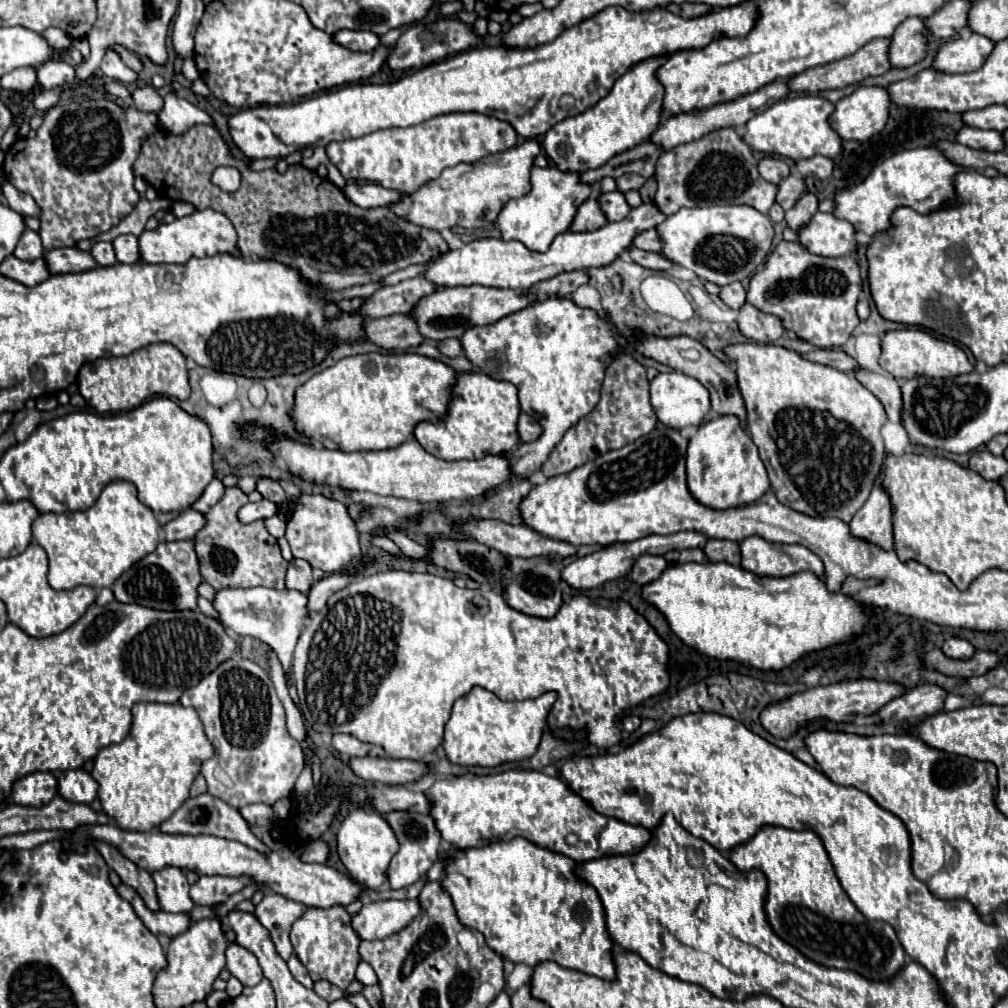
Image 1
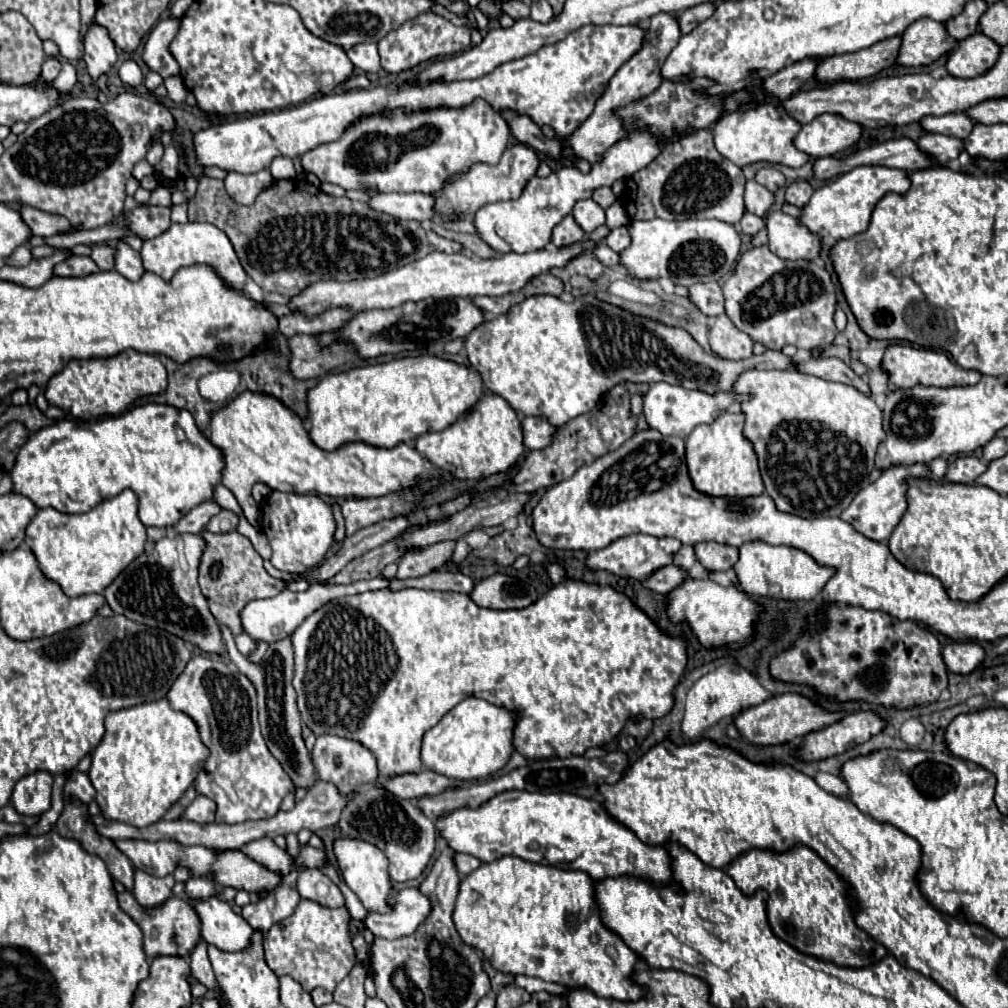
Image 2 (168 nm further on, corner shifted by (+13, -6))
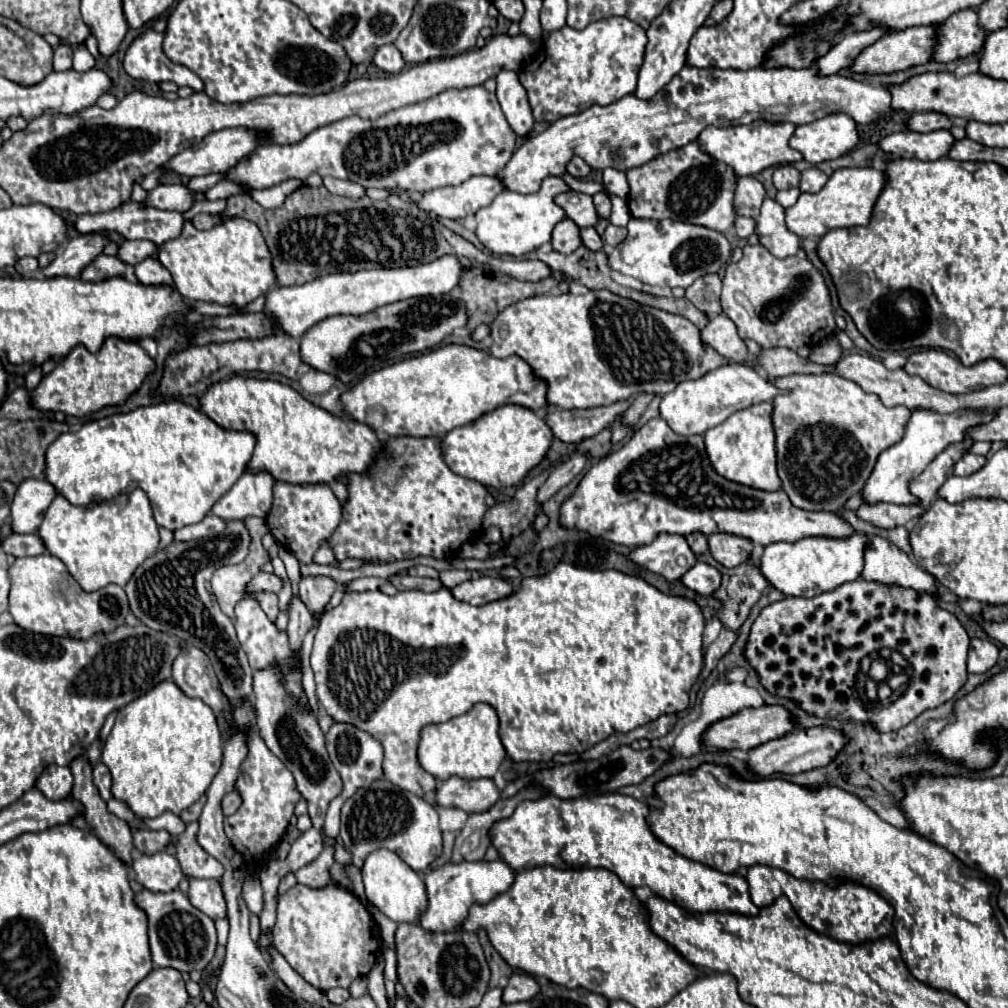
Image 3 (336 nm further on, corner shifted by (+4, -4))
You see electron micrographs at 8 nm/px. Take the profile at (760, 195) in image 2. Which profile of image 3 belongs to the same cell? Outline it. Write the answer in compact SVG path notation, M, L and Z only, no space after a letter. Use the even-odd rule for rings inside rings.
M740 177L736 187L736 199L734 199L736 213L756 219L762 207L762 199L766 199L764 185L756 177Z

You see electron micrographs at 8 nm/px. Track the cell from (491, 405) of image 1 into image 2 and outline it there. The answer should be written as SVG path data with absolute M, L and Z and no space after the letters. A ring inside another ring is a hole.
M487 391L481 401L461 415L451 427L441 433L421 435L415 441L417 451L427 457L437 469L451 473L455 479L481 481L511 469L525 451L523 427L513 407L499 395ZM445 465L445 467L439 467Z

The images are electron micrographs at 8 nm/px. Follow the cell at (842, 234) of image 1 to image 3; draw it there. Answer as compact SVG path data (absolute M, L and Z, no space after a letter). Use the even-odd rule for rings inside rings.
M764 199L760 217L756 219L756 233L760 243L776 257L790 257L802 249L802 237L786 231L786 209L774 199Z

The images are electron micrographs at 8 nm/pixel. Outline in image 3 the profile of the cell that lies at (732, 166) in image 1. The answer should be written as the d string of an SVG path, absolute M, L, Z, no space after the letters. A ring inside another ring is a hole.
M698 141L678 151L658 155L658 159L626 171L626 175L630 183L628 207L632 217L688 221L722 233L734 225L734 187L738 185L738 175L734 175L734 169L726 167L726 163L710 159L710 155L698 147Z

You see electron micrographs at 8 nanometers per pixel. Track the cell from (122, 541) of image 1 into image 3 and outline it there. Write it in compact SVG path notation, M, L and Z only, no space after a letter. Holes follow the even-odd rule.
M142 489L88 507L74 507L62 495L56 495L44 515L38 535L48 553L66 565L86 593L98 591L110 583L124 587L136 567L154 555L160 541L150 501Z

